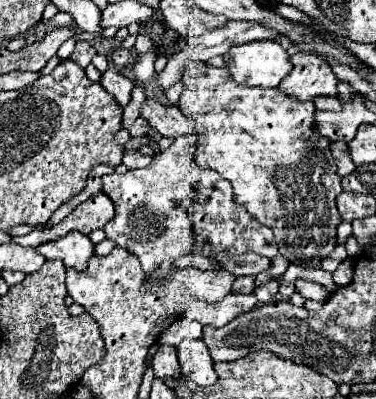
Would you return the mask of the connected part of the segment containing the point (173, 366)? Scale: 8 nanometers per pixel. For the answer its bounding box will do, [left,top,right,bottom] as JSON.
[152,345,180,379]

